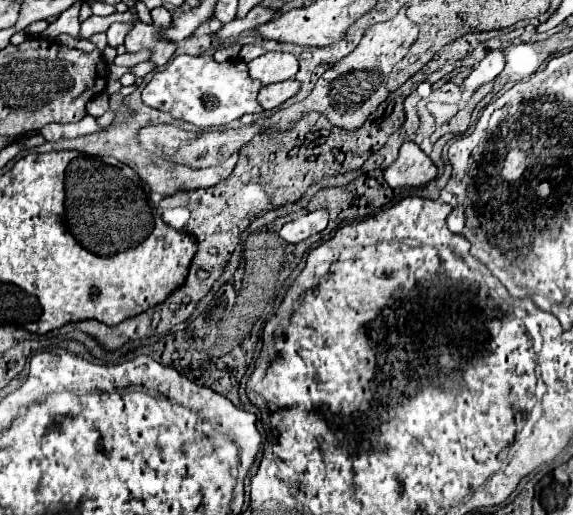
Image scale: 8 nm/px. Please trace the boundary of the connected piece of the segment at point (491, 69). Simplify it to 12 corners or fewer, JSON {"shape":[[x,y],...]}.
{"shape":[[491,52],[461,84],[475,92],[493,82],[505,66],[503,52]]}

